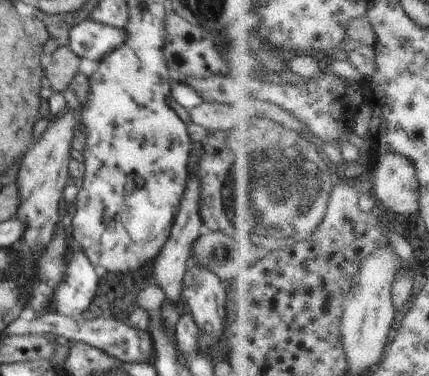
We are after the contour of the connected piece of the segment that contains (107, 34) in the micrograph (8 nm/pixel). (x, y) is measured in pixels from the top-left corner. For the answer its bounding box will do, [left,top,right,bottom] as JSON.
[69,19,127,61]

